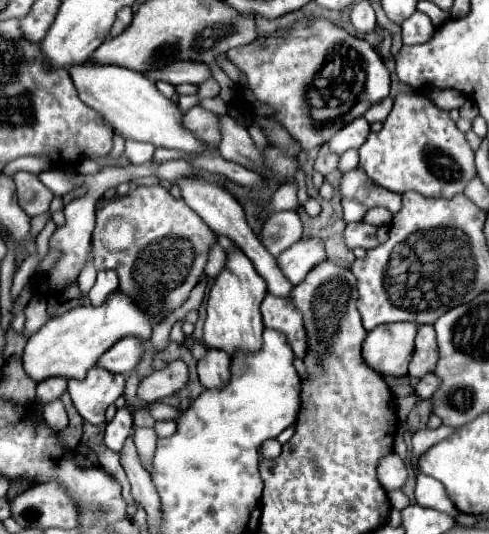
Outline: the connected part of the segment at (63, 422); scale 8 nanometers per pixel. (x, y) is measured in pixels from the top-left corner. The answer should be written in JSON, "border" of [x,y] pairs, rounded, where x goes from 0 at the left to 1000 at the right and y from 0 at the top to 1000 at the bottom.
{"border":[[[125,751],[88,758],[88,773],[92,773],[92,788],[96,788],[96,796],[100,796],[108,807],[129,807],[129,803],[141,796],[137,770],[133,770],[133,762],[129,762]]]}

